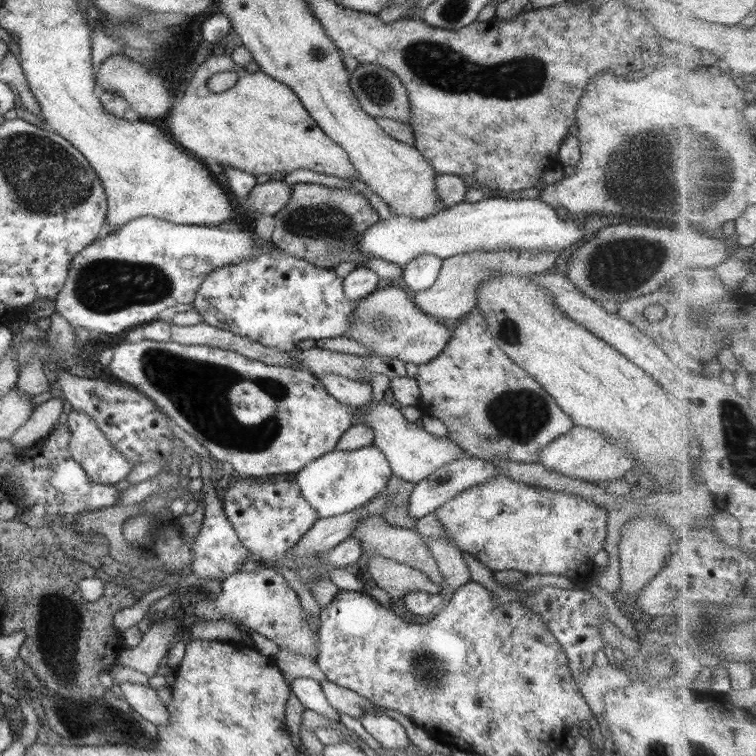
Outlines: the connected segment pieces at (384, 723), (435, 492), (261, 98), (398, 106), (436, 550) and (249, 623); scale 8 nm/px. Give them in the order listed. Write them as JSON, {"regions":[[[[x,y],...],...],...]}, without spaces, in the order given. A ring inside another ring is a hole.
{"regions":[[[[364,713],[360,719],[360,724],[363,724],[364,730],[380,742],[381,746],[386,747],[389,753],[397,748],[406,748],[411,744],[405,728],[387,714]]],[[[467,456],[458,457],[448,464],[440,465],[429,477],[415,484],[409,496],[407,506],[408,516],[419,519],[432,514],[439,506],[454,498],[454,495],[460,494],[463,490],[469,489],[471,486],[500,476],[502,474],[499,472],[499,468],[494,466],[491,461],[480,458],[468,458]]],[[[214,52],[196,69],[180,102],[172,106],[170,134],[178,146],[200,161],[205,162],[208,158],[214,158],[222,166],[232,167],[253,174],[255,177],[260,174],[272,175],[278,171],[287,175],[299,168],[307,168],[338,178],[357,178],[358,171],[350,162],[347,152],[326,136],[290,89],[261,70],[250,73],[250,70],[237,65],[230,56]],[[224,71],[232,71],[238,75],[236,84],[225,93],[216,94],[209,90],[208,79],[213,74]]],[[[359,63],[354,72],[351,72],[350,77],[350,90],[354,92],[354,96],[361,104],[361,107],[373,117],[391,118],[398,122],[412,123],[411,120],[411,107],[412,105],[408,100],[407,88],[403,85],[403,82],[395,75],[391,70],[384,68],[380,65],[372,63]]],[[[428,537],[426,541],[440,573],[444,576],[445,584],[448,584],[455,592],[463,584],[471,582],[470,570],[467,569],[463,553],[458,547],[444,539],[435,539],[434,537]]],[[[257,565],[258,570],[248,572],[247,570],[240,573],[234,573],[226,577],[221,584],[221,592],[216,594],[214,600],[200,601],[194,609],[194,614],[201,620],[225,620],[232,624],[242,624],[248,631],[258,632],[262,636],[266,636],[268,640],[272,640],[280,649],[288,648],[290,652],[296,652],[300,656],[312,658],[319,656],[321,650],[321,640],[319,633],[310,628],[310,624],[306,622],[304,617],[307,612],[302,608],[297,592],[286,582],[286,579],[280,575],[278,568],[263,568]]]]}

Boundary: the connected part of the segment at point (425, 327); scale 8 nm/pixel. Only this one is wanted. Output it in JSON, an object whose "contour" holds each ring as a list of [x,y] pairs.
{"contour":[[[392,283],[377,289],[374,294],[354,305],[346,337],[368,347],[372,355],[424,365],[442,354],[442,350],[446,350],[446,344],[449,344],[452,336],[451,331],[452,328],[446,327],[442,321],[430,318],[426,312],[418,310],[408,294]]]}

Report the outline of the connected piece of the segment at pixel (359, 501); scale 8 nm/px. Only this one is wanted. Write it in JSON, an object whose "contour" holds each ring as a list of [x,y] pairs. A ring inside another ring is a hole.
{"contour":[[[374,444],[358,450],[335,449],[314,459],[297,473],[295,481],[301,488],[303,497],[316,510],[320,519],[361,508],[385,490],[389,478],[393,475],[385,454]]]}

